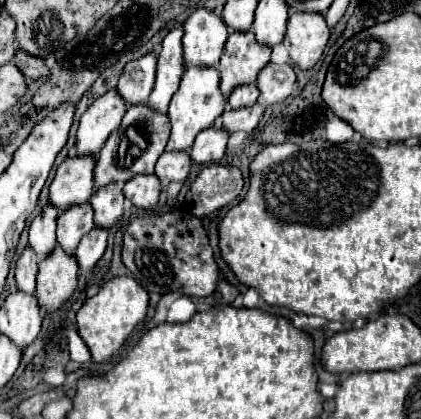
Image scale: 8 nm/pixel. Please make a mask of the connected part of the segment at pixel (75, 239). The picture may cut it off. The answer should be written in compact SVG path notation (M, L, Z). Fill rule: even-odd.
M91 204L71 206L69 210L61 212L57 218L57 244L75 256L75 248L85 234L93 228L93 208Z

